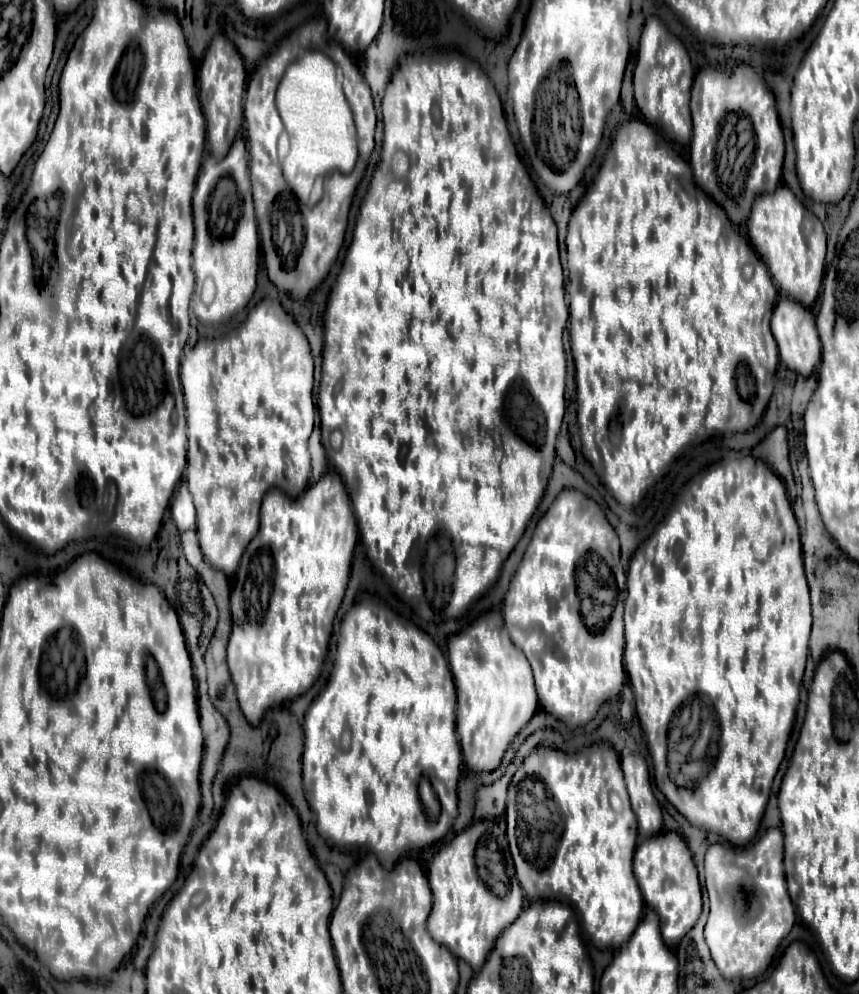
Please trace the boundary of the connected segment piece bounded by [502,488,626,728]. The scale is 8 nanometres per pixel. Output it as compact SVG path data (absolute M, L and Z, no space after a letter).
M566 488L556 496L556 500L548 508L548 512L538 522L532 542L530 542L518 570L514 572L514 576L510 580L510 586L508 586L504 604L502 604L506 630L512 638L512 642L526 654L526 658L534 670L540 706L546 712L550 712L552 716L560 718L568 728L588 724L596 716L596 712L604 700L620 694L620 690L624 686L624 678L626 678L626 674L624 674L624 622L618 620L618 614L616 614L614 616L616 620L610 620L610 624L604 628L602 634L592 634L592 632L588 632L588 628L584 628L584 622L580 616L580 598L576 596L574 570L576 570L578 558L588 550L594 550L596 554L600 554L606 560L606 564L612 568L612 572L616 576L620 590L624 592L626 570L622 568L622 562L620 562L620 540L618 540L614 528L608 524L604 512L600 510L600 506L594 500L590 500L588 496L584 496L578 490Z

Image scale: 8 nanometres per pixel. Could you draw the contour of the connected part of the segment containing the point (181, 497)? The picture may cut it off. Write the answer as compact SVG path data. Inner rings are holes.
M182 482L172 498L170 504L170 512L172 512L172 520L176 522L178 530L184 532L188 528L196 528L196 514L194 514L194 504L192 504L192 496L186 488L186 484Z

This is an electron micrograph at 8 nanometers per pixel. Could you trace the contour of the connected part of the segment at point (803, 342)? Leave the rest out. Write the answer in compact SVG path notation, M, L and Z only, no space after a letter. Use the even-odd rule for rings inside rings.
M780 296L774 314L772 314L772 334L778 342L780 350L780 362L788 366L790 370L810 376L814 374L816 366L820 364L820 340L816 332L816 320L810 308L804 308L802 304L796 304L796 300L788 300L788 296Z

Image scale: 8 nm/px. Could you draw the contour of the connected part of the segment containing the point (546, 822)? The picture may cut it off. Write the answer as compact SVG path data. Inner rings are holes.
M600 742L600 744L592 744L592 746L586 746L574 754L566 754L554 746L544 746L544 744L538 744L528 758L524 758L522 766L516 770L516 774L512 776L510 780L510 786L508 786L508 806L506 806L506 836L508 836L508 844L510 844L510 854L514 858L514 868L516 868L516 878L520 882L520 886L526 890L526 896L530 900L538 900L540 898L548 898L548 896L566 896L574 908L580 912L582 916L582 926L586 932L592 932L590 938L592 942L606 950L614 950L614 948L620 948L628 938L630 934L634 932L640 916L642 916L642 908L644 908L644 900L640 896L640 888L636 888L636 878L632 876L632 856L634 856L634 850L636 850L636 840L638 840L638 824L636 824L636 816L632 812L632 806L630 806L630 800L628 800L628 792L624 788L624 774L620 772L620 758L618 758L618 752L612 748L612 744L608 742Z

